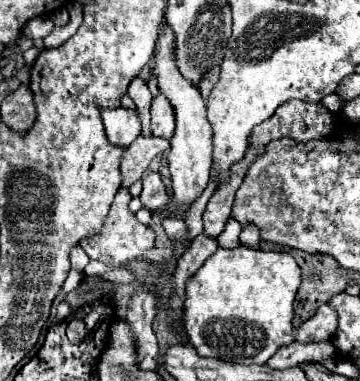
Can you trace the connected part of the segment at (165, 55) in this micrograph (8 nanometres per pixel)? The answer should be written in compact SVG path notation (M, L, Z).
M163 22L163 30L157 38L153 58L155 58L153 74L157 78L157 88L169 100L169 104L175 112L175 134L171 138L171 150L167 156L171 182L173 182L173 194L175 194L171 206L189 206L191 202L195 202L199 198L199 194L207 188L207 182L209 182L213 132L211 132L209 120L205 116L205 100L197 92L197 86L193 86L179 72L177 58L175 58L175 34L165 22Z

